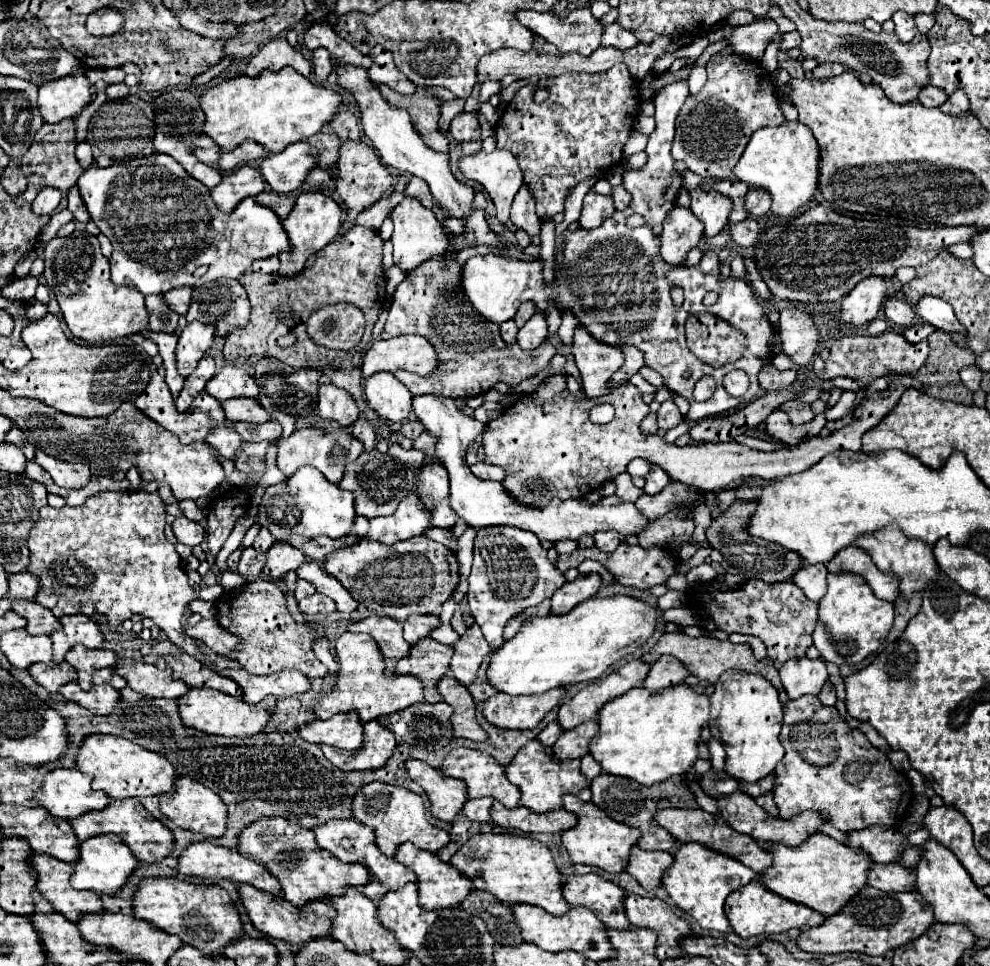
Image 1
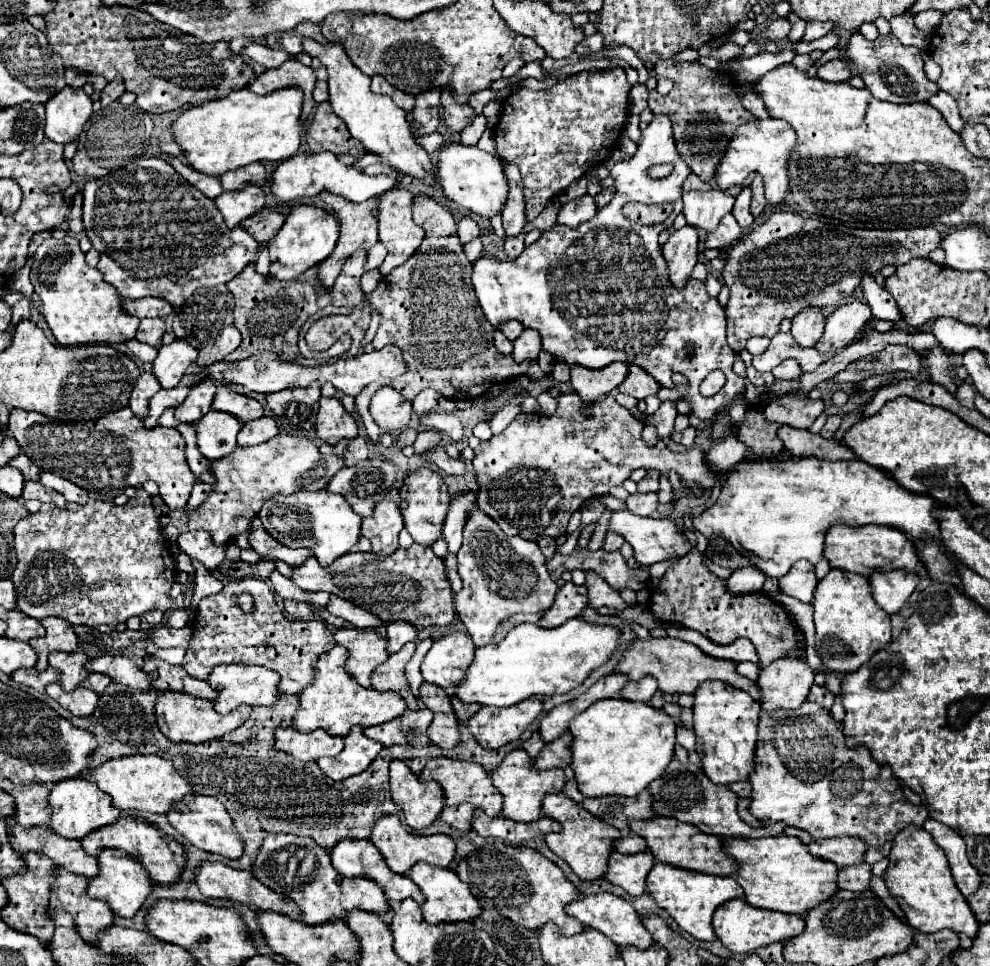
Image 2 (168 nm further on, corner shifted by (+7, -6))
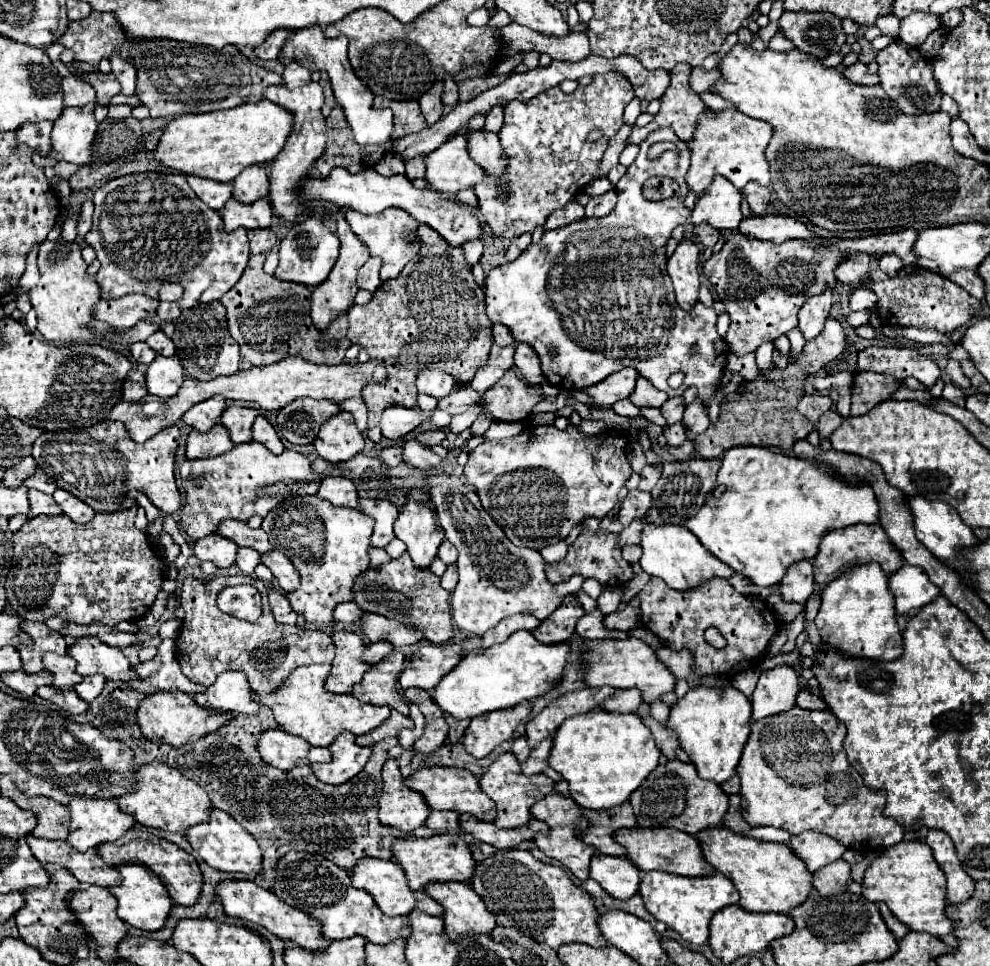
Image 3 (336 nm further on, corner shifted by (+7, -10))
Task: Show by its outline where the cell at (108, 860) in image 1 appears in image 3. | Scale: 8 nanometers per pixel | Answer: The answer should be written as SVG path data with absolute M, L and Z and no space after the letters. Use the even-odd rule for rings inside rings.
M120 864L120 866L116 866L116 870L120 872L122 882L118 886L108 888L108 892L112 896L116 896L116 900L118 900L118 916L126 924L142 928L142 930L160 930L164 926L166 914L170 912L170 906L172 906L172 900L168 898L168 892L162 886L160 878L142 864Z

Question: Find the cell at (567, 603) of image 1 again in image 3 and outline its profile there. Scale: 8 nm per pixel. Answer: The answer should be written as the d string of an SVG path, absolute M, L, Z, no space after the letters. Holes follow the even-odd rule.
M570 596L566 604L556 608L550 618L546 618L536 630L534 636L542 644L556 644L556 642L566 642L570 640L578 618L584 616L582 606L578 604L576 596Z

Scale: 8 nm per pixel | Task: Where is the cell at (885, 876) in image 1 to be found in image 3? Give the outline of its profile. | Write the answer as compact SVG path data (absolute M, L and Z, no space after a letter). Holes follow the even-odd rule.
M846 860L832 862L830 866L824 866L822 870L814 872L814 886L822 896L830 894L842 894L846 892L852 876L850 876L852 866Z

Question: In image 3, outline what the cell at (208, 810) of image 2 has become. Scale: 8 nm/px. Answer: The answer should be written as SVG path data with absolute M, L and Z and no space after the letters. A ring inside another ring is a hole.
M210 808L208 822L196 824L184 832L186 840L192 844L198 858L202 858L206 864L210 864L216 870L224 872L242 872L242 874L260 874L262 872L262 852L258 848L258 842L224 810Z

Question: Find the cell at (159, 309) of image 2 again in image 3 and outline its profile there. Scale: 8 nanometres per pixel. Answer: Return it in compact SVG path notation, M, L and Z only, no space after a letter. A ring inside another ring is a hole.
M128 294L116 300L100 300L94 308L94 318L108 322L112 328L126 330L140 320L156 320L158 302L142 294Z

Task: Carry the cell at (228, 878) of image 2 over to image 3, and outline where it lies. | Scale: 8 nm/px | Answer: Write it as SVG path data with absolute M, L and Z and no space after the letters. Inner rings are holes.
M222 880L218 886L216 886L216 896L220 898L222 906L224 906L224 912L228 916L234 916L234 918L242 918L242 920L248 920L248 922L254 922L254 924L260 924L264 926L266 930L270 930L274 936L282 938L282 940L292 940L296 942L298 946L304 946L308 950L320 950L320 948L326 948L326 940L322 938L320 934L320 926L314 918L306 916L304 912L300 910L294 910L292 906L288 906L286 902L278 900L270 890L250 882L250 880Z

